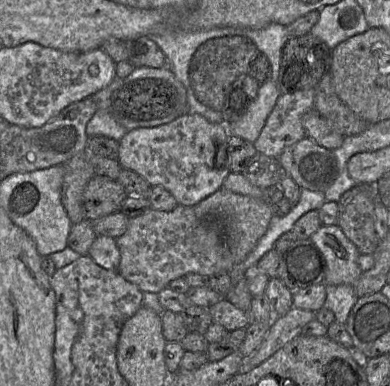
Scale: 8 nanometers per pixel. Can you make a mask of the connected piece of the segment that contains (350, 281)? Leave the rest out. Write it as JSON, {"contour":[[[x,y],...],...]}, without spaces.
{"contour":[[[321,225],[309,238],[325,260],[326,285],[353,286],[363,273],[358,265],[360,253],[338,225]]]}

